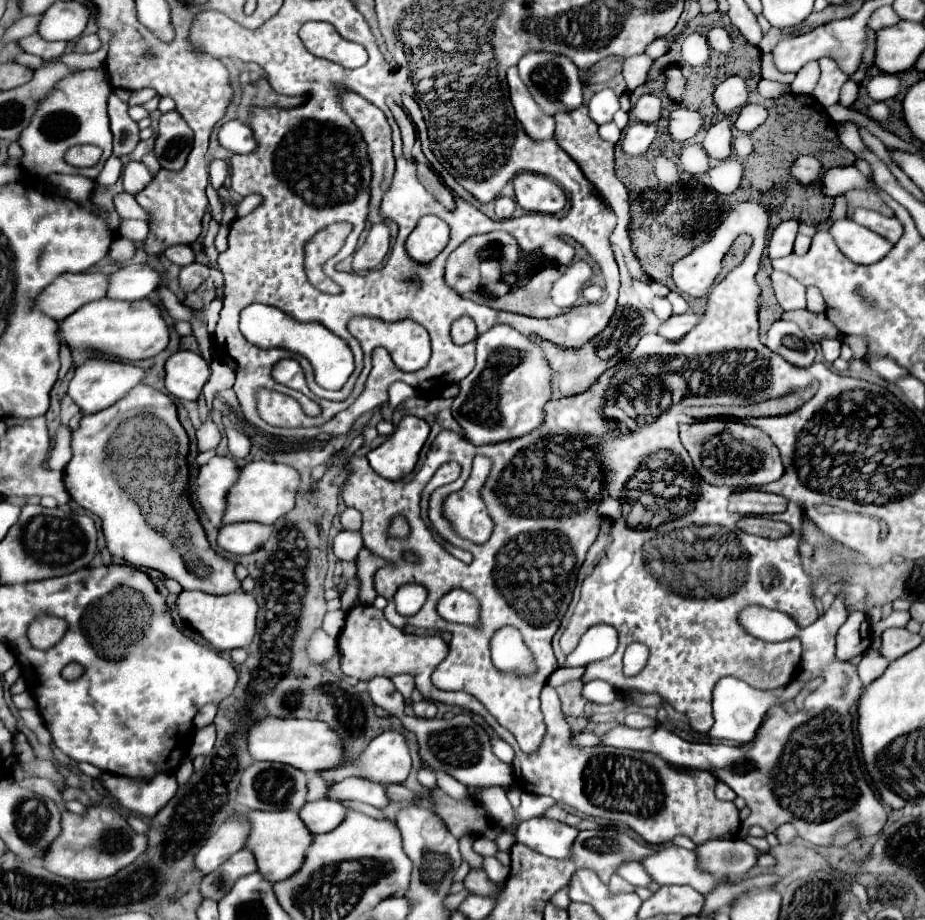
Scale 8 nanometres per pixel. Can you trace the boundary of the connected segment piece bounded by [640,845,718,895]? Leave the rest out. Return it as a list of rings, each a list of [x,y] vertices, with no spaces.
[[[664,847],[654,855],[644,857],[640,863],[658,885],[690,885],[706,895],[718,883],[716,875],[704,873],[696,867],[696,853],[684,847]]]

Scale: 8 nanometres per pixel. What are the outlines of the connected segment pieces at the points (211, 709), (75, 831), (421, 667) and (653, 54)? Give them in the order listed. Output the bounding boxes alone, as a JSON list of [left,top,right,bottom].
[[194,703,216,729],[42,807,148,881],[338,605,494,725],[646,37,667,60]]

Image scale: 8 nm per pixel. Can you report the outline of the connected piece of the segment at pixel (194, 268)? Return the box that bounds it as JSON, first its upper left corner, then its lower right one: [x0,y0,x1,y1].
[180,263,210,293]

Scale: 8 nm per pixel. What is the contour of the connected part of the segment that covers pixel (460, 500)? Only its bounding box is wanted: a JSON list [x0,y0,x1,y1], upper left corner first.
[442,457,492,543]

